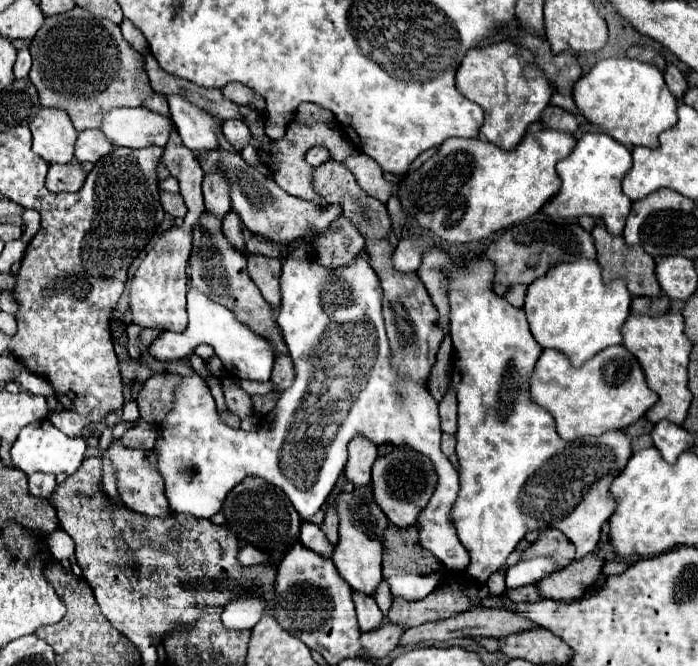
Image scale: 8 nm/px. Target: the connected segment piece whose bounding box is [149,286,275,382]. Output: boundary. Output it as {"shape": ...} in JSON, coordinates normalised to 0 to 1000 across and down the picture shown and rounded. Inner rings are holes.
{"shape":[[[271,432],[268,438],[268,471],[271,471],[271,489],[262,502],[231,502],[216,520],[213,532],[222,541],[242,544],[242,541],[256,541],[262,535],[271,535],[274,526],[279,526],[282,517],[299,517],[308,532],[317,538],[322,556],[328,565],[340,565],[342,571],[365,571],[365,574],[383,574],[388,568],[391,544],[394,544],[394,526],[388,514],[371,502],[365,502],[357,489],[334,477],[334,468],[314,456],[305,453],[299,444],[294,444],[282,432]]]}

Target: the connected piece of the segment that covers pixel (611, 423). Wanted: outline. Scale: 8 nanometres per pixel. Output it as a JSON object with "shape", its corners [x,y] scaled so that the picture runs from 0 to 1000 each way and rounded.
{"shape":[[[872,520],[830,553],[824,553],[801,526],[778,526],[758,577],[761,601],[792,622],[798,649],[807,661],[861,655],[870,646],[895,646],[924,625],[944,601],[927,580],[918,547],[895,520]]]}

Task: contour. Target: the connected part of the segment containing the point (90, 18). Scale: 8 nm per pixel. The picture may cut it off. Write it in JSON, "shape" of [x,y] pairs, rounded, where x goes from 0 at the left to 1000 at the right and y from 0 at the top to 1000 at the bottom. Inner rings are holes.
{"shape":[[[110,9],[102,18],[64,27],[64,36],[50,51],[42,75],[47,84],[47,102],[42,117],[53,132],[59,159],[93,165],[107,195],[113,198],[125,192],[139,192],[145,174],[165,159],[202,159],[202,153],[219,138],[205,102],[205,84],[173,54],[170,39],[159,30],[139,27]]]}

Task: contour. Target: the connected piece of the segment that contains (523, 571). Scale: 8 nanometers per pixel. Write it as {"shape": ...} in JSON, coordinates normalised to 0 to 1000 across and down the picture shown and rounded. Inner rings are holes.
{"shape":[[[769,835],[761,841],[746,841],[744,847],[732,850],[723,862],[723,874],[726,874],[726,886],[741,886],[749,880],[765,878],[778,871],[778,866],[801,859],[804,850],[798,841],[792,838],[781,838],[781,835]]]}

